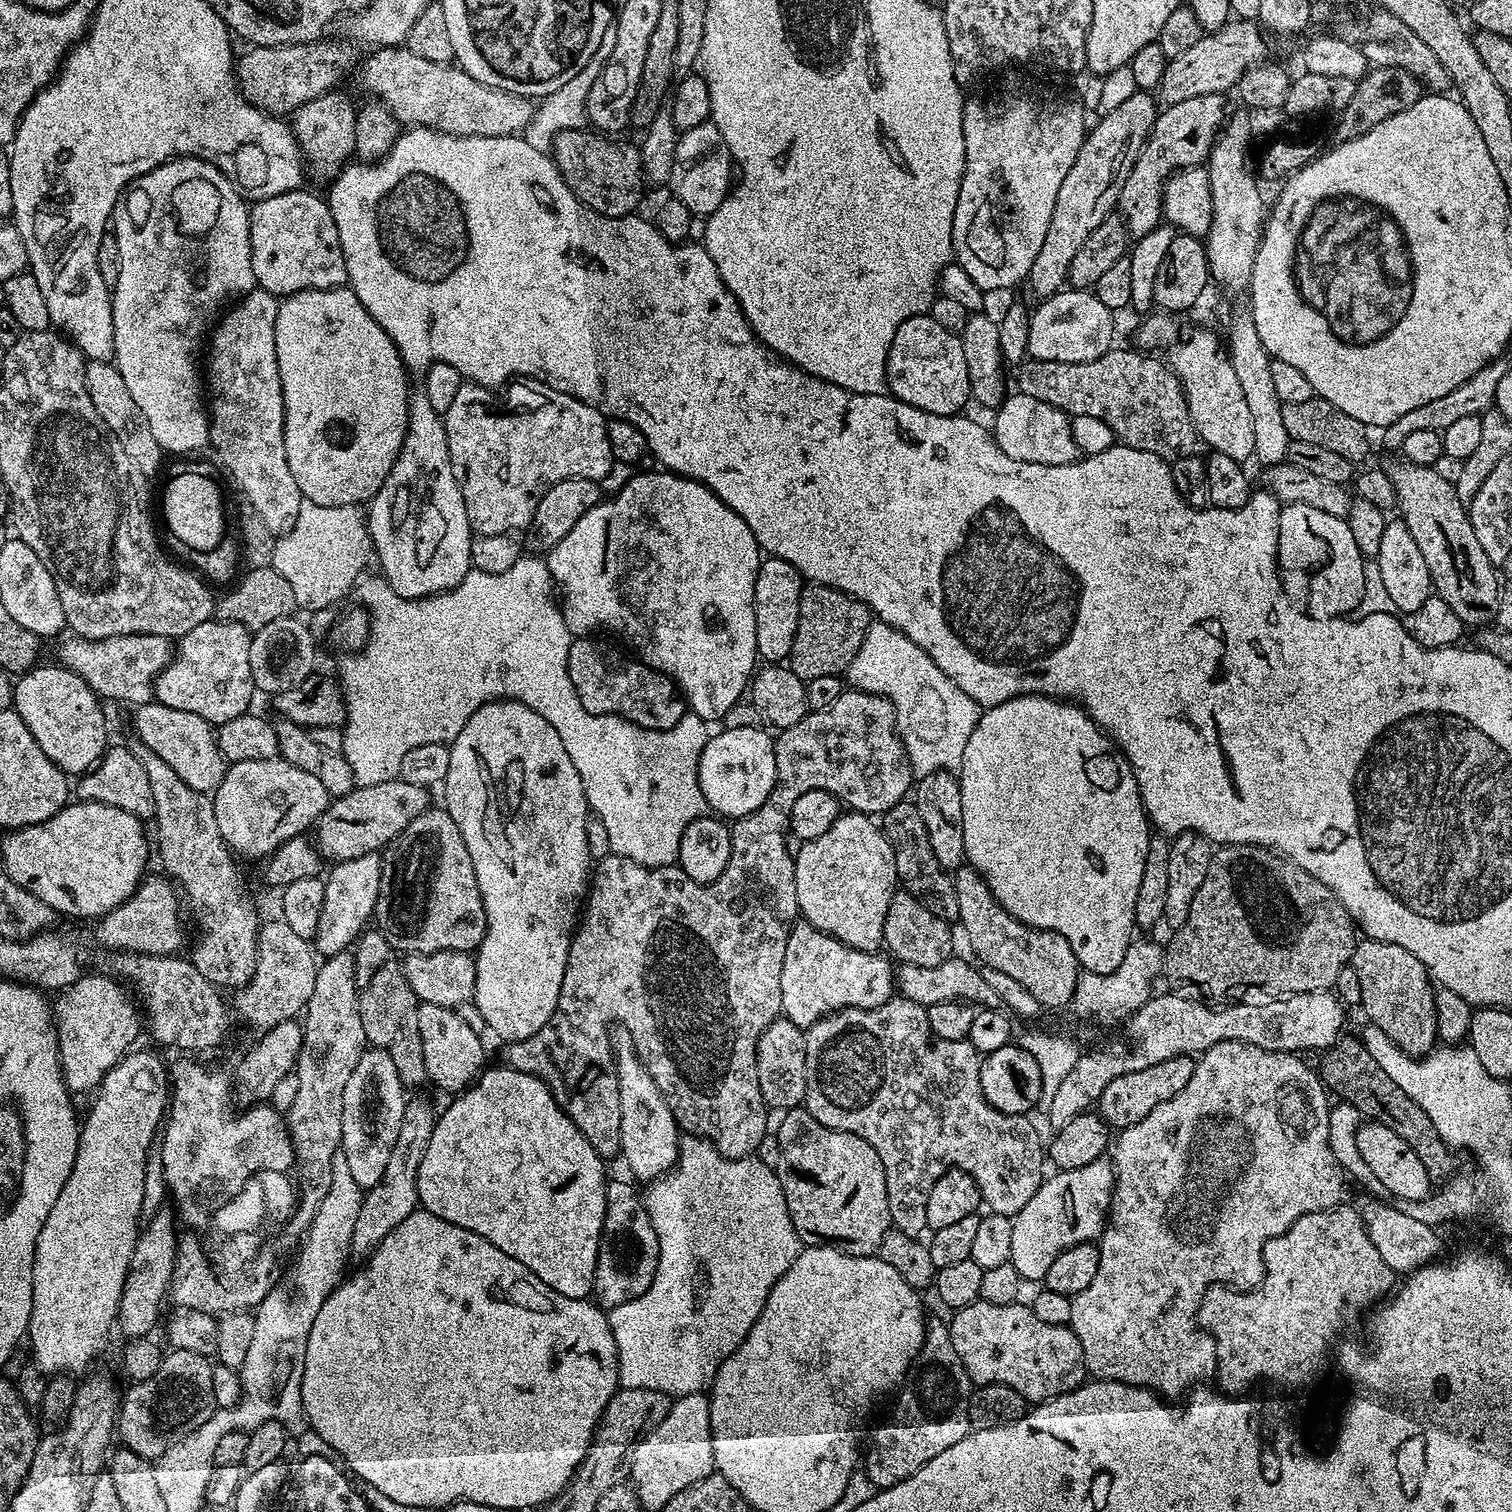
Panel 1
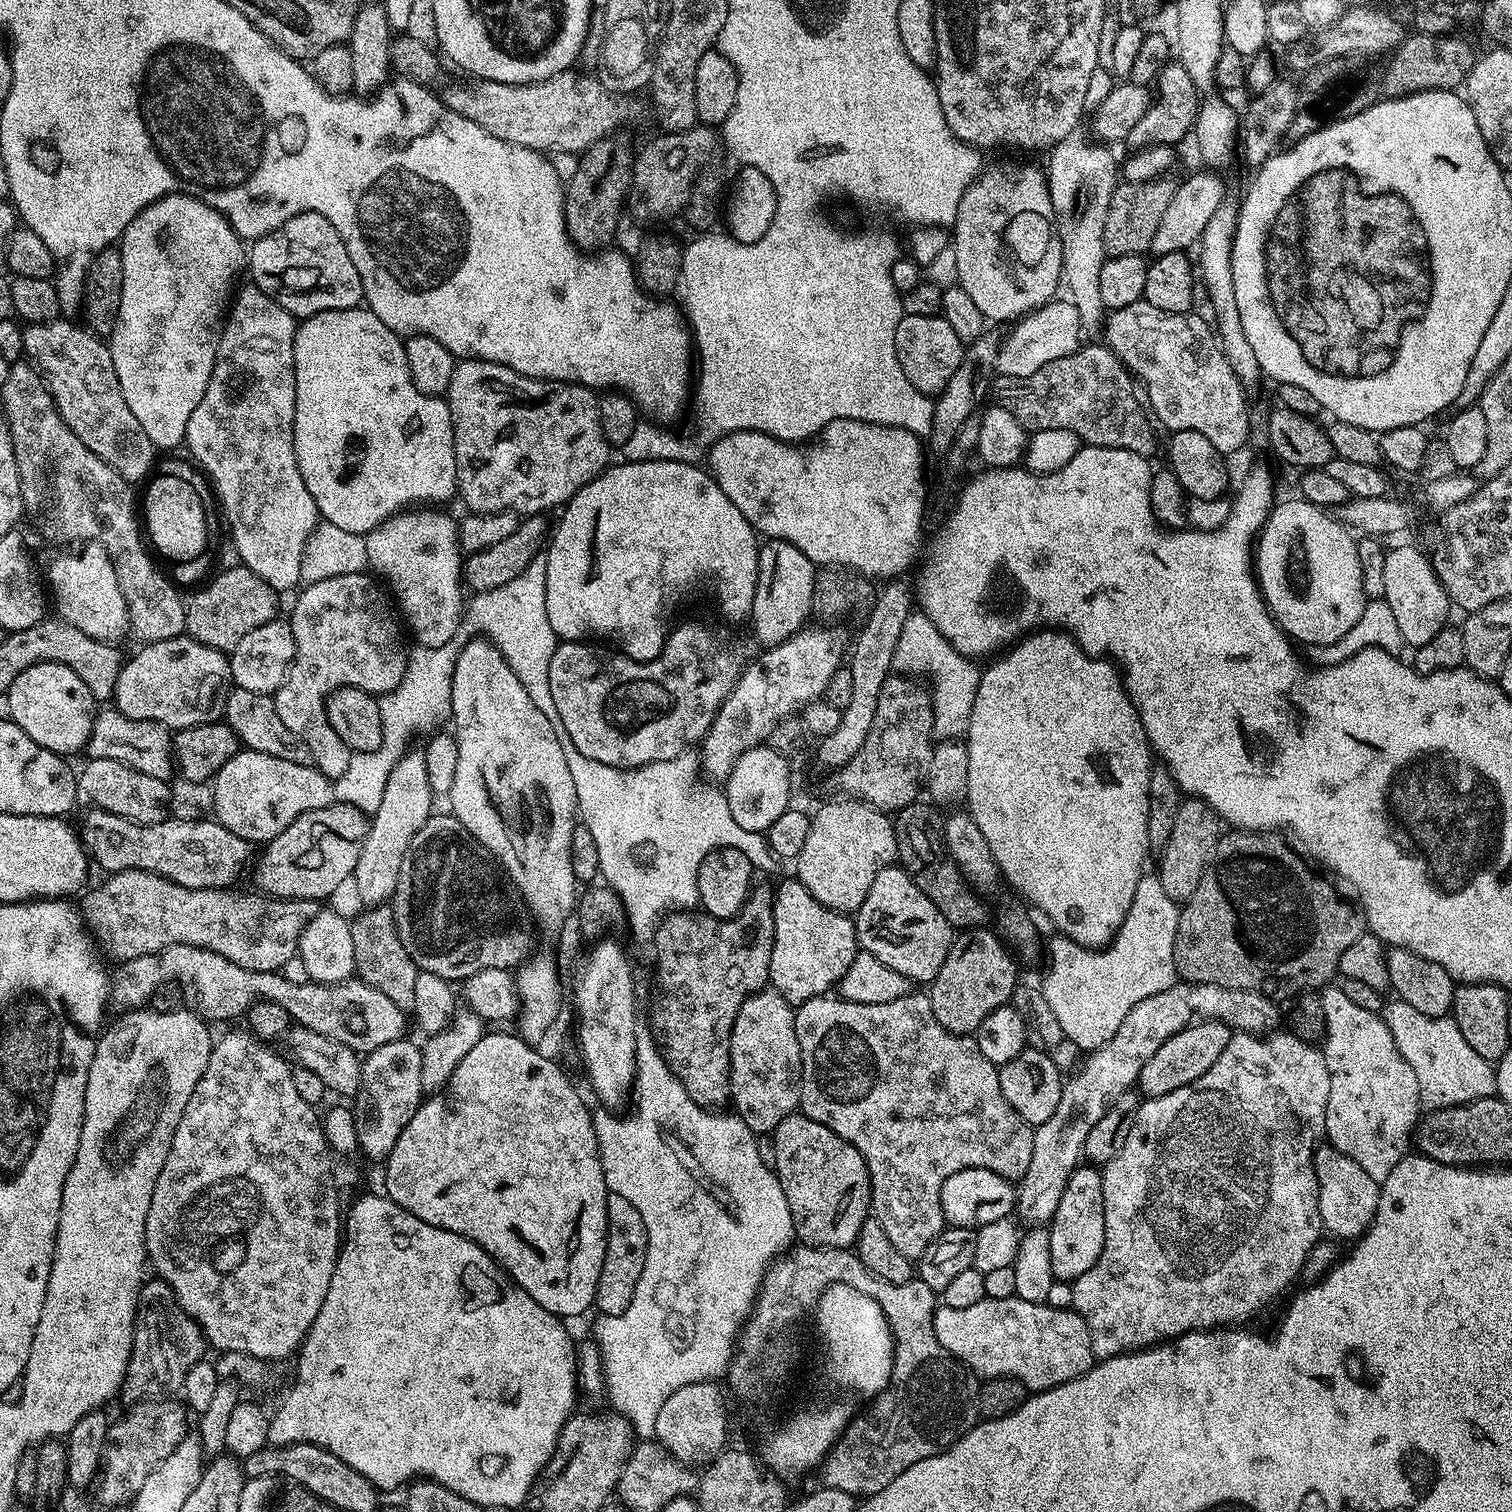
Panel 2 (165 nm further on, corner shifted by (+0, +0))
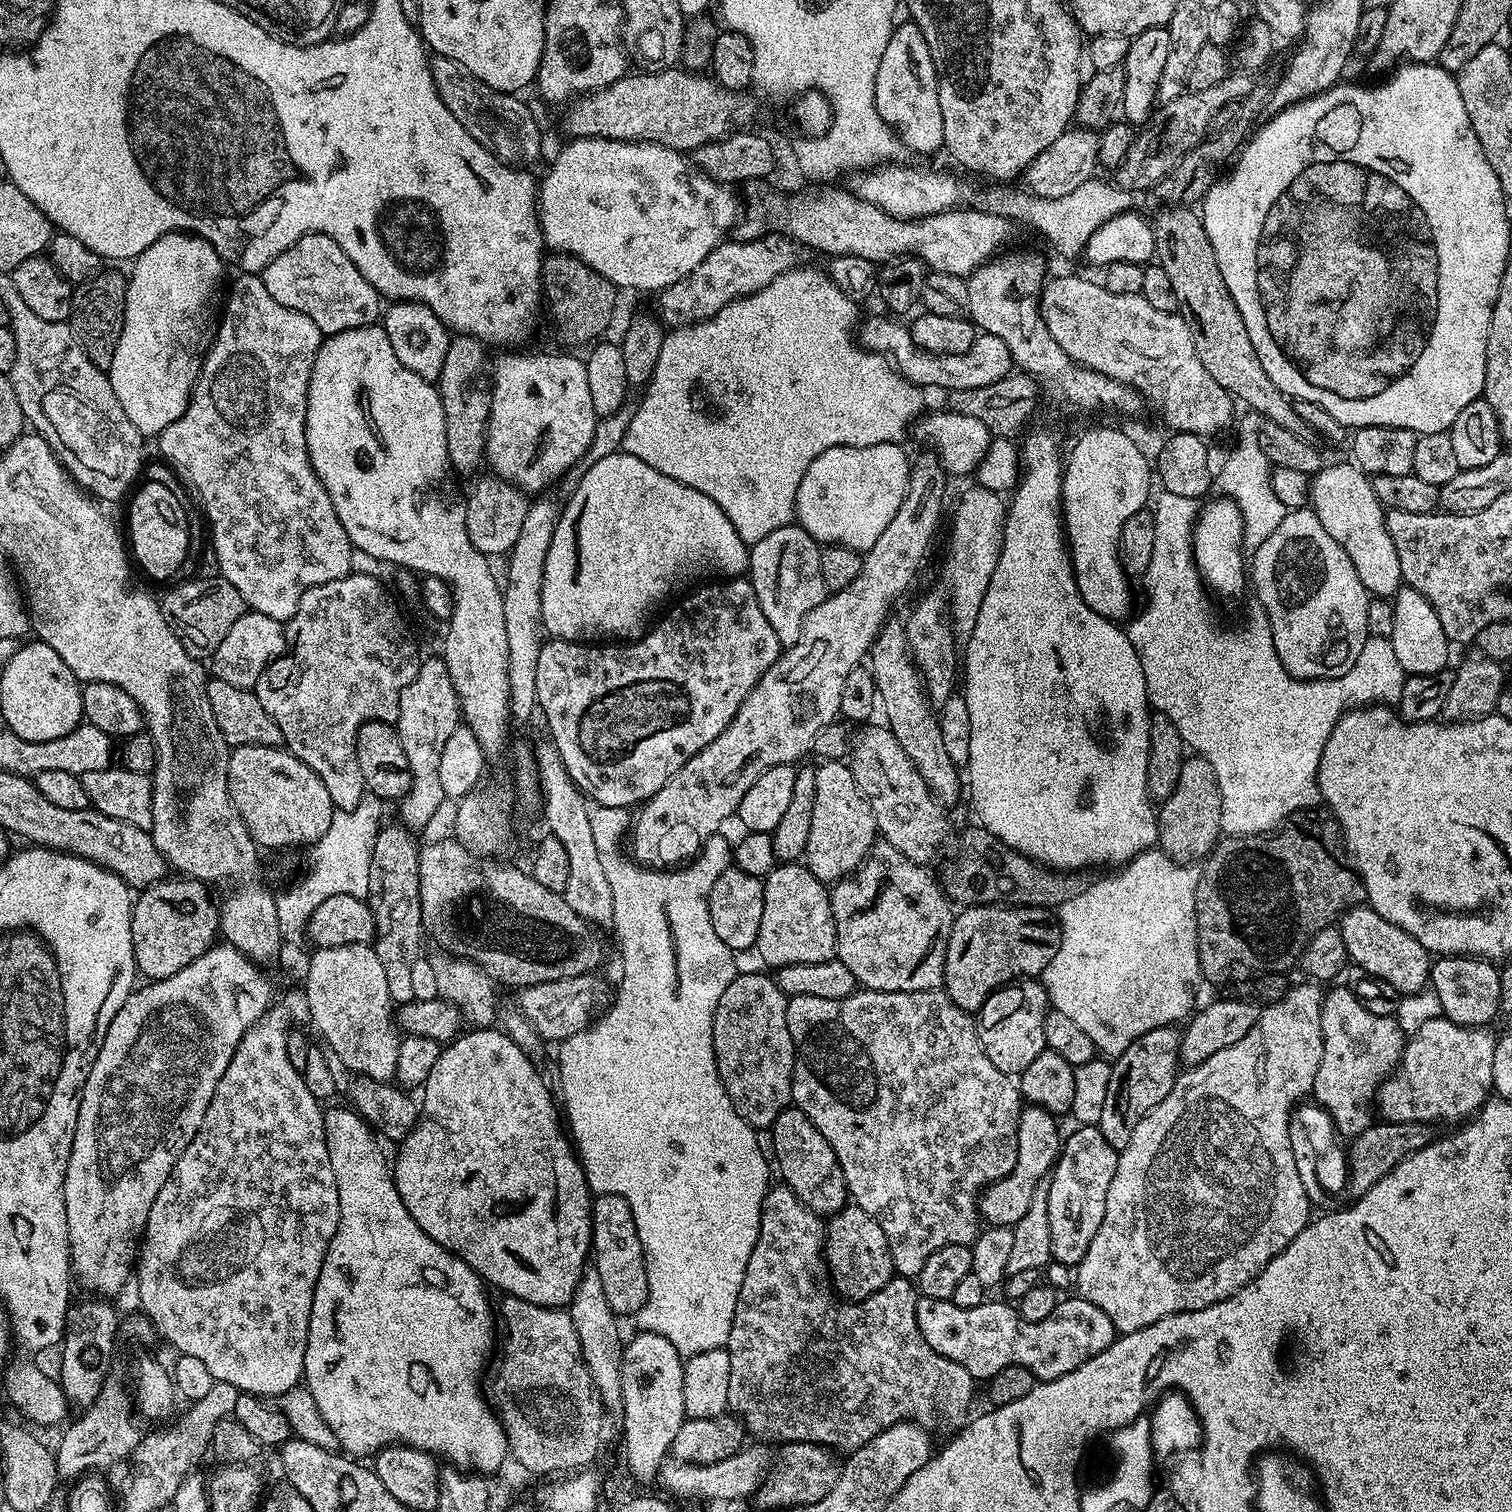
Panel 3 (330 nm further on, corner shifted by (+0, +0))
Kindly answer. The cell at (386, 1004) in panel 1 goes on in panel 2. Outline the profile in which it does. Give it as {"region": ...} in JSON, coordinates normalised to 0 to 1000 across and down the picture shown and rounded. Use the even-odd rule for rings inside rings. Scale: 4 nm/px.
{"region":[[[243,599],[240,603],[236,608],[232,609],[235,646],[253,655],[253,657],[255,657],[261,665],[272,668],[274,665],[274,647],[276,641],[271,631],[269,631],[266,620],[263,620],[263,612],[261,610],[259,600]]]}

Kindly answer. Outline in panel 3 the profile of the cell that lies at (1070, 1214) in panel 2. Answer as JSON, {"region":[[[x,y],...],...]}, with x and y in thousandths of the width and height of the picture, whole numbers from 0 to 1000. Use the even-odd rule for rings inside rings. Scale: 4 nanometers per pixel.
{"region":[[[724,743],[717,743],[702,754],[701,764],[693,780],[693,802],[694,803],[694,827],[696,833],[711,837],[718,832],[726,811],[731,803],[731,787],[739,774],[741,763],[729,753]]]}

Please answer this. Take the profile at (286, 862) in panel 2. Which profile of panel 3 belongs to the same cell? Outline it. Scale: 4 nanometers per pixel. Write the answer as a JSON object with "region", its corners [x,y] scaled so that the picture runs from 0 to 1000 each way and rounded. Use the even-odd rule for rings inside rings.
{"region":[[[109,581],[95,588],[89,593],[87,599],[87,622],[89,623],[89,634],[90,642],[96,649],[109,648],[118,642],[126,639],[128,634],[134,634],[144,624],[146,619],[146,601],[138,593],[138,585],[132,582],[124,581]]]}

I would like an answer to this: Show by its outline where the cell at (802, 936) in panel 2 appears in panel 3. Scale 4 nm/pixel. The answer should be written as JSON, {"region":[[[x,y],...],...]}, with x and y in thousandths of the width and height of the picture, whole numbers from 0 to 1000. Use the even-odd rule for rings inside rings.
{"region":[[[516,570],[505,580],[504,612],[499,628],[511,642],[523,638],[546,636],[553,631],[553,613],[548,588],[531,571]]]}

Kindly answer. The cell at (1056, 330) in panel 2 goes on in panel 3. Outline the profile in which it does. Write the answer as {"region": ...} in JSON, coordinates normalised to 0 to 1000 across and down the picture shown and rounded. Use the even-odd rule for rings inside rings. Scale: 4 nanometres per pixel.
{"region":[[[577,209],[572,213],[571,229],[587,237],[596,249],[609,257],[625,257],[627,261],[634,258],[647,258],[647,255],[655,255],[664,251],[670,245],[669,235],[665,226],[657,221],[651,220],[646,222],[644,229],[642,229],[639,234],[618,235],[606,228],[600,214],[595,214],[595,211],[585,209]]]}

